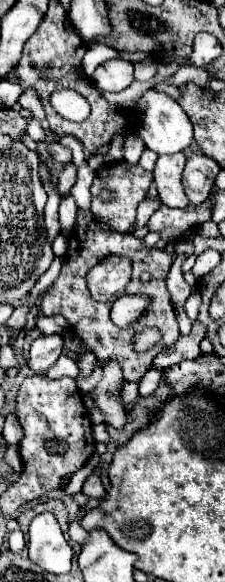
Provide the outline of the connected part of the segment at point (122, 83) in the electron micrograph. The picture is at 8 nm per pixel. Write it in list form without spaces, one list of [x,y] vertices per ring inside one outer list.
[[[123,58],[107,60],[93,72],[91,78],[103,92],[119,92],[133,82],[133,64]]]

